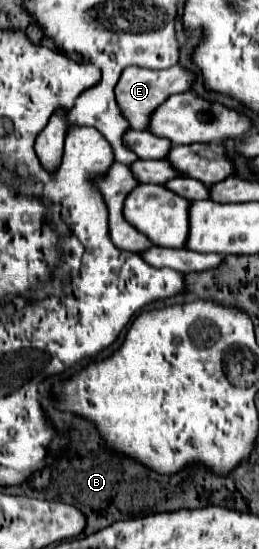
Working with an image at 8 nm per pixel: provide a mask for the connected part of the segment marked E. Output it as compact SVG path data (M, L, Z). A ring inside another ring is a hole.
M174 65L170 69L162 69L162 71L128 67L122 71L122 77L116 83L114 93L116 93L118 107L120 107L122 115L126 117L128 125L136 131L142 131L142 129L146 129L146 119L150 119L150 111L154 111L154 107L158 107L158 103L164 103L170 95L188 91L192 81L194 81L194 75L188 73L186 69L182 69L180 65Z

